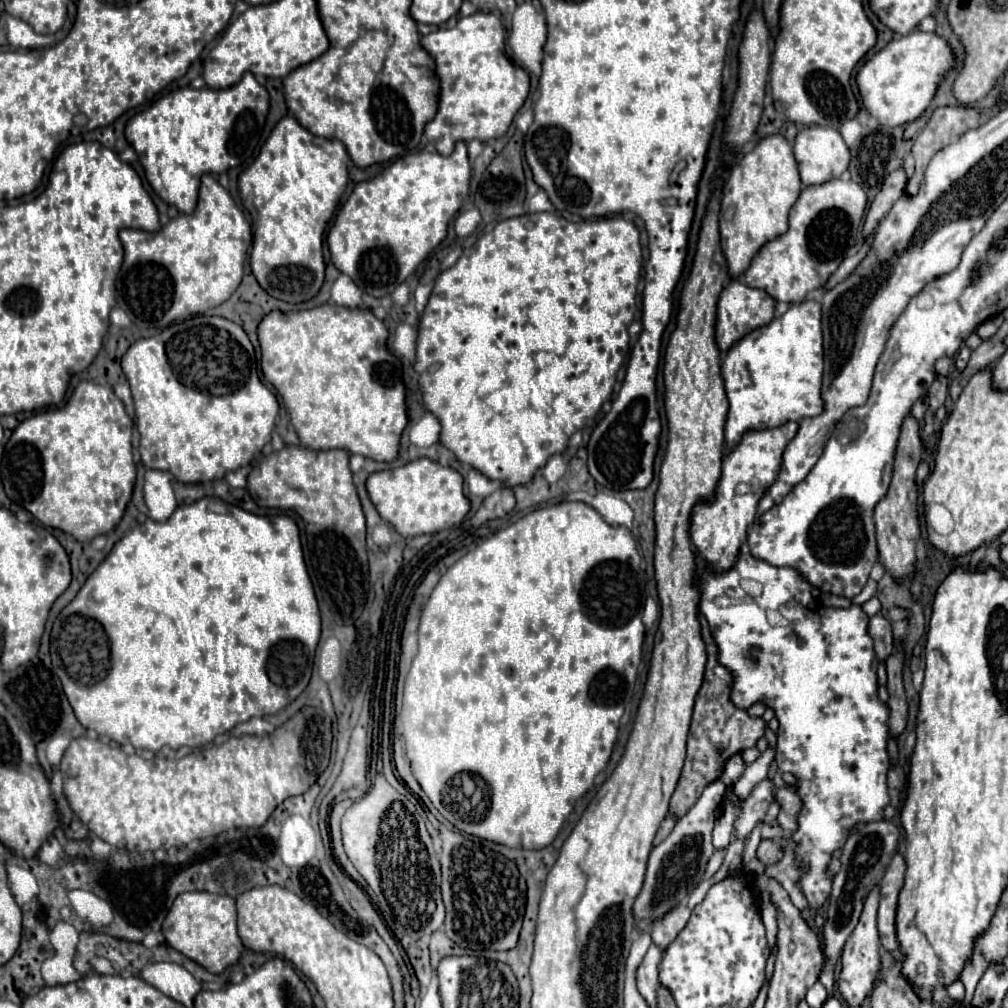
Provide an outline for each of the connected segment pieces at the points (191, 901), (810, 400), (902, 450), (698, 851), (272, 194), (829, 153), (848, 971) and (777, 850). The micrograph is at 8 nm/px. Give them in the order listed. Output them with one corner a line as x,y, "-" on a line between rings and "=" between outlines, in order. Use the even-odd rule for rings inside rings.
211,892
179,894
163,920
163,936
169,946
183,952
191,960
199,962
213,974
221,974
227,966
235,964
243,952
243,944
237,934
235,900
223,894
=
803,300
791,304
789,310
773,318
767,326
745,334
725,354
721,374
725,380
725,394
729,400
729,412
725,422
725,448
733,448
741,434
747,430
775,428
785,422
801,422
807,416
823,412
821,400
821,374
823,374
823,334
821,334
821,306
815,300
=
909,414
903,420
897,450
895,450
895,464
893,464
893,480
885,498
875,506
875,526
877,526
877,546
879,558
885,564
887,572
895,578
911,576
915,572
917,556
915,556
915,542
919,538
919,522
917,522
917,484
915,472
921,460
921,438
919,438
919,424
=
721,780
711,782
711,786
707,786
703,790
703,794
699,796
697,804
691,806
683,818
679,818
679,822
675,824
675,828
667,836
667,840
651,850
645,882
643,882
643,888
635,900
635,906
633,906
637,920
661,918
673,906
683,904
689,898
689,894
695,890
695,886
701,882
701,878
705,874
707,860
713,854
711,832
715,826
715,810
723,802
725,790
727,790
727,786
=
285,116
253,164
239,174
241,202
255,226
251,270
267,294
297,304
319,292
325,276
323,232
345,192
347,164
349,154
341,140
319,138
=
805,126
793,148
803,186
839,178
849,166
849,148
831,126
=
875,886
867,900
865,900
865,906
863,906
863,914
859,918
859,924
857,928
853,930
851,938
847,940
845,948
843,948
843,954
841,954
841,962
843,962
843,968
841,968
841,974
839,974
839,980
837,980
837,986
839,986
839,992
843,996
843,1000
849,1004
849,1006
859,1006
865,996
873,990
873,984
877,980
877,974
881,970
881,954
879,954
879,934
877,934
877,906
879,906
879,886
=
761,840
759,848
757,848
757,858
765,866
773,866
783,858
783,848
779,844
773,844
771,840

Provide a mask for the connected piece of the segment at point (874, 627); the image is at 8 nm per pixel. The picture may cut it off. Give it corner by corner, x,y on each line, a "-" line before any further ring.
875,614
869,620
869,634
875,640
875,652
879,660
885,660
891,656
895,644
893,644
893,634
891,634
891,624
883,614

